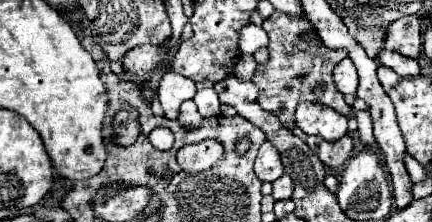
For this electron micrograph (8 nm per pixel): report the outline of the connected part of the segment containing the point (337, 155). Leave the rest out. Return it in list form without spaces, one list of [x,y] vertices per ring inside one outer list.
[[[344,135],[342,139],[338,141],[324,141],[322,137],[308,137],[306,139],[308,147],[318,155],[318,159],[326,165],[326,167],[342,167],[350,153],[352,153],[352,137],[350,135]]]

